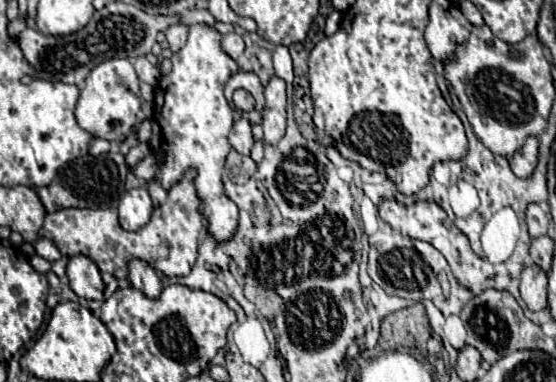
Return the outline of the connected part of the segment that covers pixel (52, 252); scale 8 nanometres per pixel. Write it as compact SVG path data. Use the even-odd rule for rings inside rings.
M37 239L35 241L35 251L37 251L37 255L45 257L51 263L57 261L57 259L61 259L61 253L59 253L57 245L53 241L47 241L47 239Z

